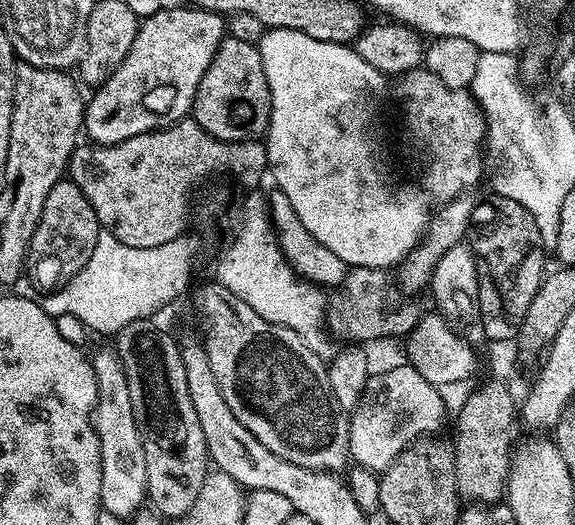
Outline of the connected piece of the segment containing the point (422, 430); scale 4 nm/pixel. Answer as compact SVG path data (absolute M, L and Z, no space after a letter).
M410 365L404 367L391 367L380 375L372 374L367 380L361 401L350 414L347 428L347 451L355 458L358 466L376 473L386 471L388 465L396 459L401 452L412 446L414 439L419 439L423 434L431 435L443 427L443 418L447 415L447 407L443 404L440 388L435 387L417 369Z

